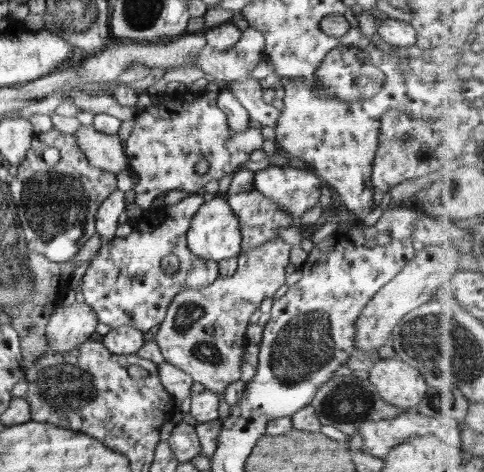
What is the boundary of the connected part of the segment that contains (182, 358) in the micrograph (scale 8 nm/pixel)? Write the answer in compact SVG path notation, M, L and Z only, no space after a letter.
M277 237L237 256L235 273L219 277L199 289L183 289L167 305L165 319L155 335L165 361L188 373L193 381L220 397L225 389L241 379L241 363L247 346L245 331L249 317L263 299L275 298L285 281L291 245Z

